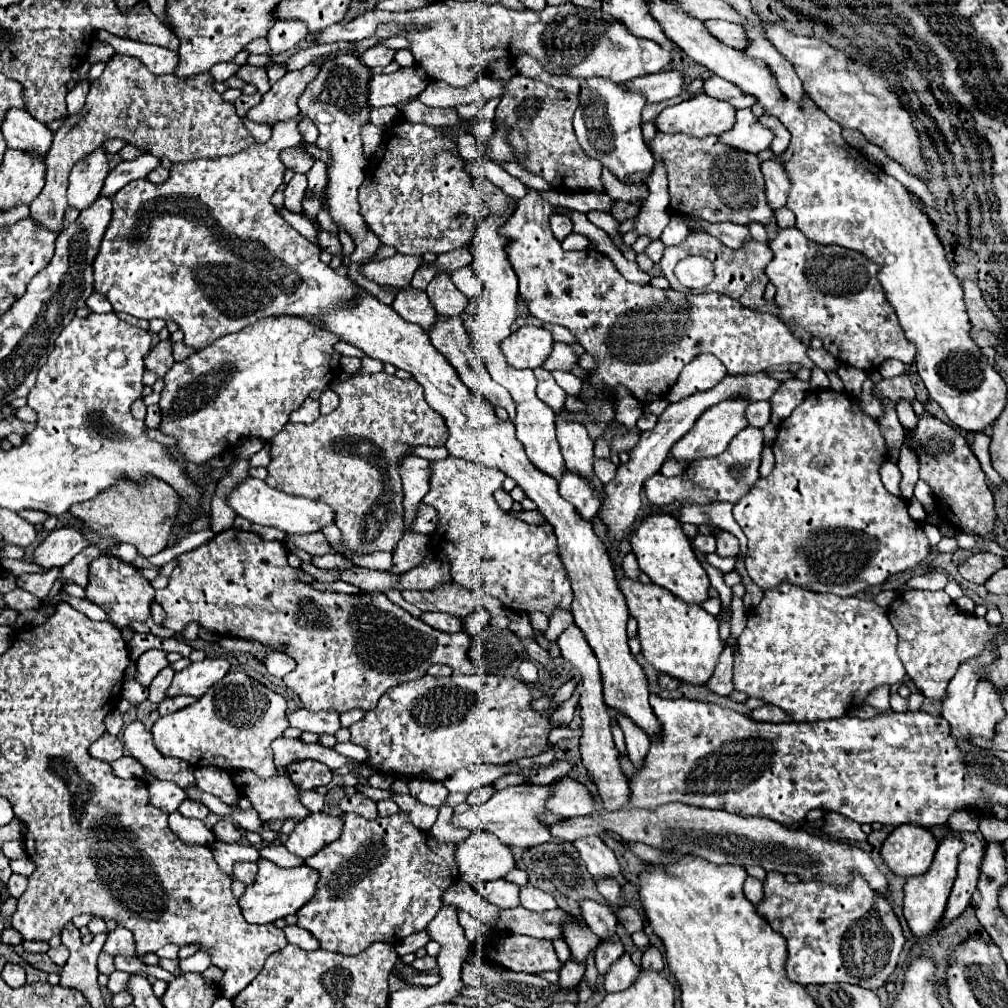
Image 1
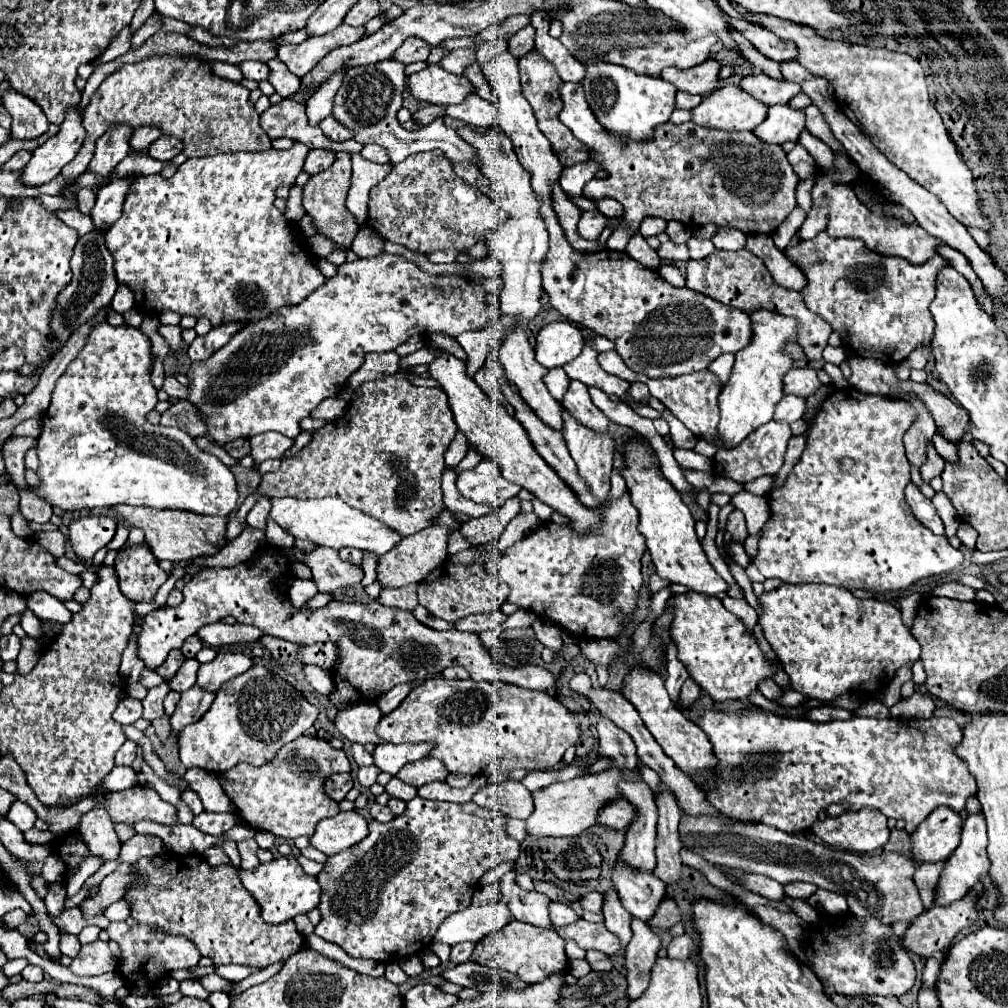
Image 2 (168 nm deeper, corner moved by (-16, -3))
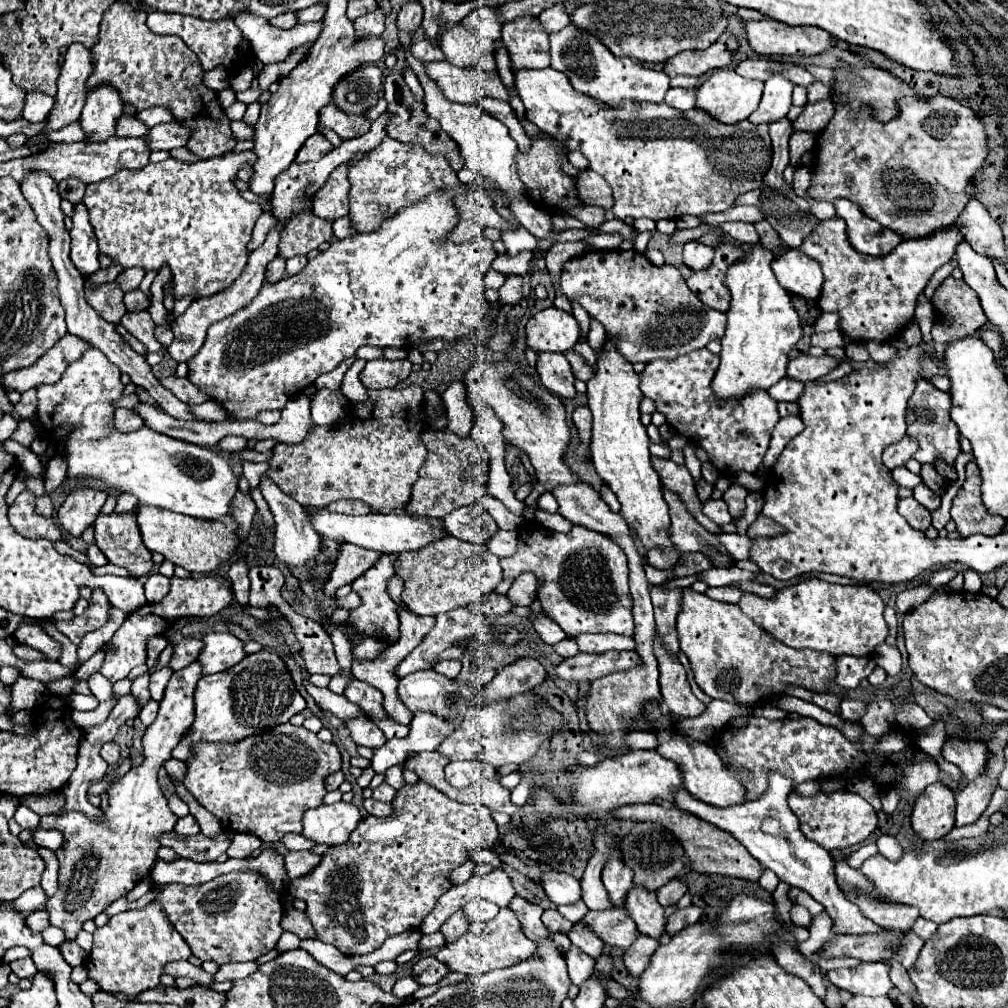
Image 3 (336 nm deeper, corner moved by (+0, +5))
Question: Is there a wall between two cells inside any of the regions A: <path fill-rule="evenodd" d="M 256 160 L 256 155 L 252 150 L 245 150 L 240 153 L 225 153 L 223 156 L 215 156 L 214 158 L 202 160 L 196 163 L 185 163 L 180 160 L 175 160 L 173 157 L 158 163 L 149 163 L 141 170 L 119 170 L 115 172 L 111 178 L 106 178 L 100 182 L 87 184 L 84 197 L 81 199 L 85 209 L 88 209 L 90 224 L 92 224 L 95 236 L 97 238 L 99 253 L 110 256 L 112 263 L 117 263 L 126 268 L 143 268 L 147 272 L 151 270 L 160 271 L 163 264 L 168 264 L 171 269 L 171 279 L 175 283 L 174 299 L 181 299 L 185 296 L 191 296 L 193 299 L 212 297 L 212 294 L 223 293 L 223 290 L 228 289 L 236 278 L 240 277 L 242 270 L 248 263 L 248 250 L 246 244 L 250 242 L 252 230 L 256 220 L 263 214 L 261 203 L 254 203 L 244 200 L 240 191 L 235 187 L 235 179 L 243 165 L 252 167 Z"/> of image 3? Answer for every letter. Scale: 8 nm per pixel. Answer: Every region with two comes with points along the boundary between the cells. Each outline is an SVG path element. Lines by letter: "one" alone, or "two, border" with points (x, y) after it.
A: one

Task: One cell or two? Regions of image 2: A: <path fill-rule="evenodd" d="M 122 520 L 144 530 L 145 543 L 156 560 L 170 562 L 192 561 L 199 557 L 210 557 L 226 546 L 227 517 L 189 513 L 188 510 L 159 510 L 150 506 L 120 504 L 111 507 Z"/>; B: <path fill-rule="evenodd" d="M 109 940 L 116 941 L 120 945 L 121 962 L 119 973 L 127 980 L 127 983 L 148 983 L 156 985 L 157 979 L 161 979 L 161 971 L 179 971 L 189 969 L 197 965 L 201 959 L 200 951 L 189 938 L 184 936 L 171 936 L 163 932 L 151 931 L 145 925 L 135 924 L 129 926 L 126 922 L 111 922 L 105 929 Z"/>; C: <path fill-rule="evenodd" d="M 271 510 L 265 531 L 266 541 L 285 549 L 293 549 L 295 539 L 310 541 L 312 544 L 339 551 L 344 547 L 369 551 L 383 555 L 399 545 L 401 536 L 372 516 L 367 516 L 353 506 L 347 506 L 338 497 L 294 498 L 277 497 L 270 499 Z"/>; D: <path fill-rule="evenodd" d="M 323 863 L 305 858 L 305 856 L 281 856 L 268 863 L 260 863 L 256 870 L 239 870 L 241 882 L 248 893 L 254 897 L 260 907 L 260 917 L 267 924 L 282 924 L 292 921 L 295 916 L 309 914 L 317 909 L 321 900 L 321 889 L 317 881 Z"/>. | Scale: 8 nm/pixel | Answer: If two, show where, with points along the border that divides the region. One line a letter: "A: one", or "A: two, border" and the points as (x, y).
A: one
B: one
C: two, border (268, 517), (285, 529), (294, 539)
D: two, border (296, 857), (295, 860), (299, 865), (316, 877)

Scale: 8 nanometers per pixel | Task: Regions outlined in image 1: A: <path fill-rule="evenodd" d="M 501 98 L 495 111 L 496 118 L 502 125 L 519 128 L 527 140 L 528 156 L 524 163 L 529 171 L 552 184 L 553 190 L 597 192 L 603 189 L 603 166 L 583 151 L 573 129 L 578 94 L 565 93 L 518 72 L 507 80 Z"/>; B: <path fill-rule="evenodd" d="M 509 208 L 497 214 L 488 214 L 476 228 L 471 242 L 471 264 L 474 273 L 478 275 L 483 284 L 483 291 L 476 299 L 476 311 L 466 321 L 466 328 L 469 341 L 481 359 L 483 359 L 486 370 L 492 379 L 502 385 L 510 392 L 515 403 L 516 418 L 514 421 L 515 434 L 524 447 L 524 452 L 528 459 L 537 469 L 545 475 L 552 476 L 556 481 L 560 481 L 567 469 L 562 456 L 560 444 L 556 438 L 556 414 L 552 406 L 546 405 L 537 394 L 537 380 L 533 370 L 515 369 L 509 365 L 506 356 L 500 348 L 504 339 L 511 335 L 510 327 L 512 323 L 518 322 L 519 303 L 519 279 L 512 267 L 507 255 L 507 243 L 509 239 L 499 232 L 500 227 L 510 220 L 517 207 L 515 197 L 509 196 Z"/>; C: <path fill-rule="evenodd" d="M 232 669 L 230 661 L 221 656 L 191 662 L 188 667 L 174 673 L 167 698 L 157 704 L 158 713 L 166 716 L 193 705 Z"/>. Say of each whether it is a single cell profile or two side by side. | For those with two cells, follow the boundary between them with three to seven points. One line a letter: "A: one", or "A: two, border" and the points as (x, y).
A: one
B: one
C: two, border (167, 697), (175, 694), (192, 694), (196, 698)

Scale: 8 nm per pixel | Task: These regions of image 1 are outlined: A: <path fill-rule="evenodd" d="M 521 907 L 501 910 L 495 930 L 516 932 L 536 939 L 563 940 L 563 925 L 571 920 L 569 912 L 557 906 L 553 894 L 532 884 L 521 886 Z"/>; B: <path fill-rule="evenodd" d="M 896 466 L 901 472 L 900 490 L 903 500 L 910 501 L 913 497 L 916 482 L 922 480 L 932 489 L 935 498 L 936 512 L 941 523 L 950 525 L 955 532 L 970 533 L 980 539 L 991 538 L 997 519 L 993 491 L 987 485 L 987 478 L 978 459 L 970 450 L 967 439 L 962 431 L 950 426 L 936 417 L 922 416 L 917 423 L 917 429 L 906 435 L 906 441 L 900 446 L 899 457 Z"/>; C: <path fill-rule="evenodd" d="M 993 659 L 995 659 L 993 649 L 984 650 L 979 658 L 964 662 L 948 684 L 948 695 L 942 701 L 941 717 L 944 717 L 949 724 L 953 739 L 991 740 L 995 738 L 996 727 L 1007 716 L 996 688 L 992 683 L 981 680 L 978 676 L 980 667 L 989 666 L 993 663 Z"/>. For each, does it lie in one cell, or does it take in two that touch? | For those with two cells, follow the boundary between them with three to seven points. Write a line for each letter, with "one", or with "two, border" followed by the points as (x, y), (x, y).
A: two, border (521, 906), (534, 911), (557, 908)
B: two, border (906, 441), (917, 456), (919, 479)
C: one

